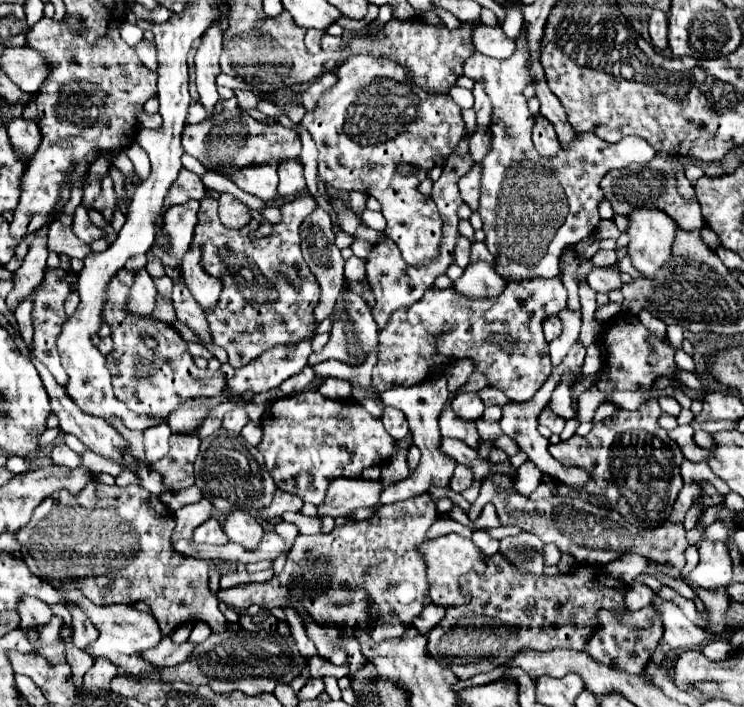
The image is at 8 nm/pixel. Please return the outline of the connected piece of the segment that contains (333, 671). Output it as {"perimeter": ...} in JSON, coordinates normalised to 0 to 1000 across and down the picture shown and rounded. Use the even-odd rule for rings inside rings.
{"perimeter":[[[429,926],[426,929],[418,929],[415,932],[415,949],[421,959],[437,958],[437,955],[448,955],[448,958],[464,958],[469,952],[466,943],[450,943],[445,938],[440,938],[437,932],[431,932]]]}

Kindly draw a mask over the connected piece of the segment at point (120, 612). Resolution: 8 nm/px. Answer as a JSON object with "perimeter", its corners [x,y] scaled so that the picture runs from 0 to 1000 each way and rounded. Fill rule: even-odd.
{"perimeter":[[[103,850],[103,859],[120,873],[120,878],[133,893],[133,901],[122,912],[114,915],[117,926],[122,926],[125,932],[144,932],[144,935],[149,935],[152,941],[157,941],[157,946],[163,952],[187,955],[187,952],[203,952],[203,949],[208,949],[208,943],[203,943],[192,932],[187,932],[187,926],[184,926],[192,918],[208,915],[216,907],[216,901],[219,901],[206,870],[192,867],[192,864],[187,864],[187,861],[176,859],[176,856],[130,859],[122,850]]]}

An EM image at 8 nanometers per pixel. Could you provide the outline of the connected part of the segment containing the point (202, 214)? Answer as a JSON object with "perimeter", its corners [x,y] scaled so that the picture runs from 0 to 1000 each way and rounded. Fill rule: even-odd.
{"perimeter":[[[407,276],[391,287],[383,287],[378,293],[380,313],[370,318],[367,332],[340,341],[335,332],[348,321],[343,310],[324,324],[300,321],[300,315],[294,315],[292,281],[270,281],[259,349],[267,344],[267,355],[273,355],[273,380],[300,400],[292,431],[274,443],[285,461],[286,485],[305,496],[308,516],[313,522],[332,516],[337,508],[370,488],[388,488],[421,477],[421,465],[426,460],[421,451],[421,434],[429,426],[429,400],[405,361],[402,318],[423,293],[426,287],[418,276]],[[327,372],[340,372],[340,380],[329,380]],[[289,440],[298,441],[292,444]],[[300,440],[310,440],[310,448]]]}

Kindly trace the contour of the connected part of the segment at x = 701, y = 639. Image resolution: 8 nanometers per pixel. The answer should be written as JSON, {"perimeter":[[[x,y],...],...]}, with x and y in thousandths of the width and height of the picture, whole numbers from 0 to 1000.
{"perimeter":[[[878,836],[878,847],[875,847],[875,859],[888,870],[891,878],[891,907],[905,918],[931,918],[942,909],[950,909],[956,904],[956,893],[934,884],[931,878],[926,878],[918,864],[897,847],[888,847],[880,836]]]}

